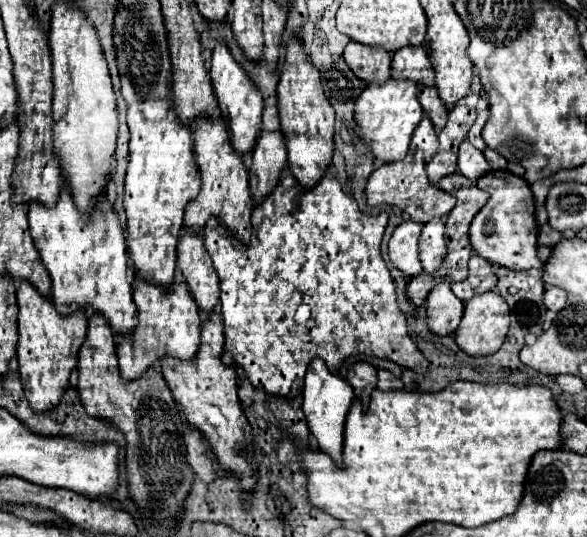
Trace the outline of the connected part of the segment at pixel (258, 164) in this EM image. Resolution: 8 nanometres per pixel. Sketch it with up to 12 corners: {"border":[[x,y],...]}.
{"border":[[281,130],[255,142],[249,188],[261,202],[275,188],[287,146]]}

